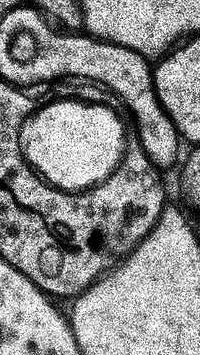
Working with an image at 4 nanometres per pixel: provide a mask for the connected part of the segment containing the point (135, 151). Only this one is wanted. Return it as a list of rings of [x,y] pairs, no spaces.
[[[130,139],[120,168],[96,190],[77,195],[73,202],[69,202],[67,193],[60,194],[54,190],[49,193],[49,202],[45,202],[45,198],[29,198],[33,206],[25,206],[26,211],[55,229],[65,231],[70,242],[80,246],[73,252],[75,258],[97,260],[106,257],[106,251],[128,251],[137,247],[157,227],[167,209],[167,196],[159,184],[159,174],[153,162],[141,142]]]

